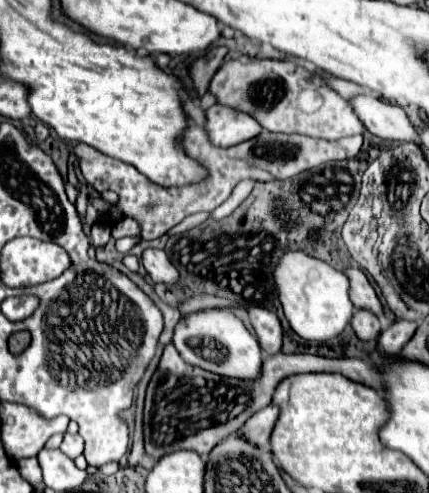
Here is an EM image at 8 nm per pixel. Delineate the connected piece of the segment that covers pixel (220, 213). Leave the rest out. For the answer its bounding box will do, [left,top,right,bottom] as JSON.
[213,179,257,219]

